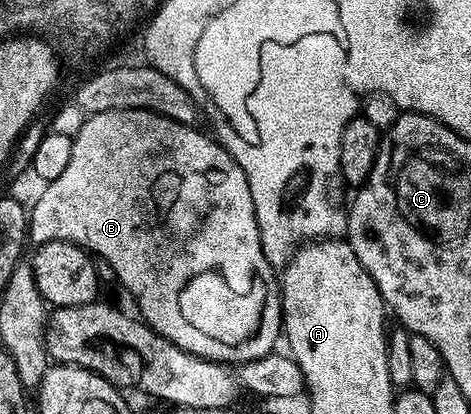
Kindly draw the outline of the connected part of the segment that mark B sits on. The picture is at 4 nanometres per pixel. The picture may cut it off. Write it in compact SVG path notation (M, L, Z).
M100 111L98 115L88 116L73 135L71 162L59 177L48 180L41 196L34 201L27 215L27 239L30 244L40 245L51 241L67 241L85 248L98 260L111 265L116 282L129 290L131 298L137 302L140 318L158 331L163 338L179 345L192 355L210 359L212 363L236 365L255 361L270 354L283 335L283 316L281 296L275 293L275 268L267 261L263 245L259 241L259 225L255 221L255 201L251 201L251 189L243 169L234 161L233 156L221 146L216 138L207 136L197 127L188 127L156 115L150 111Z

